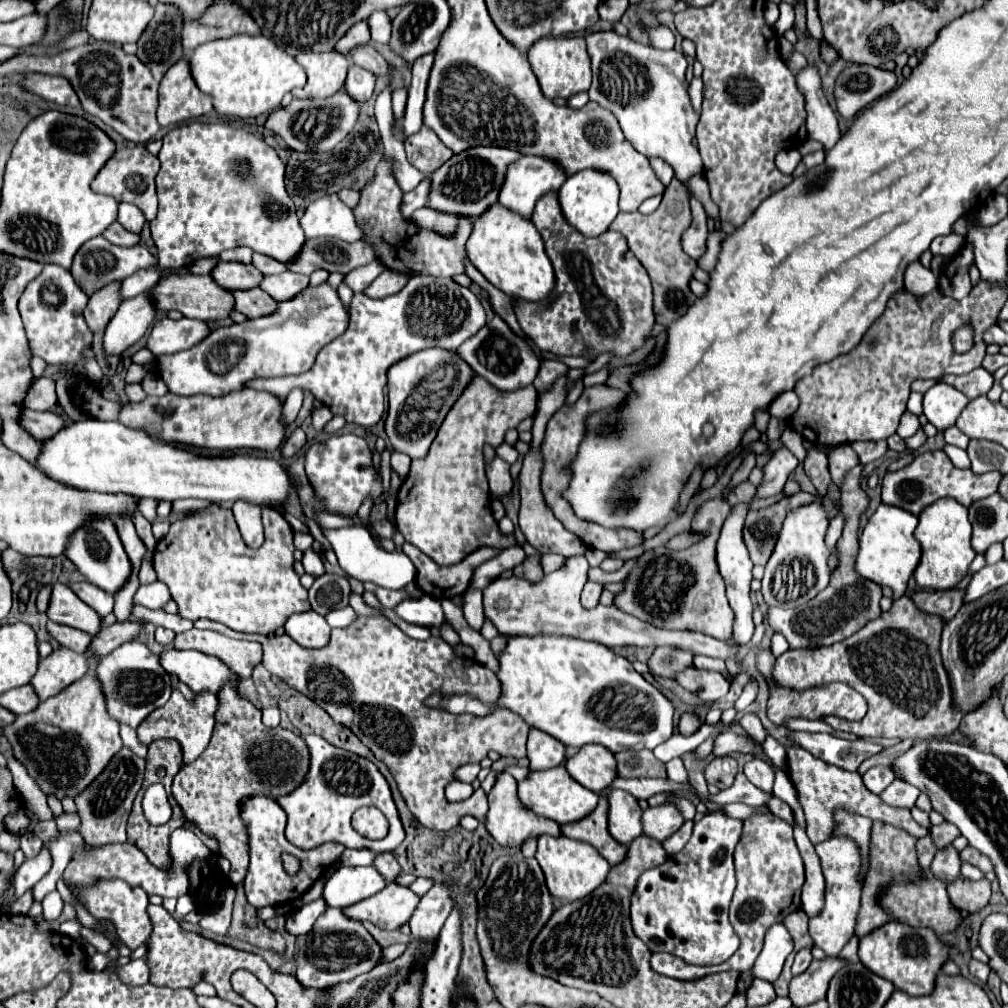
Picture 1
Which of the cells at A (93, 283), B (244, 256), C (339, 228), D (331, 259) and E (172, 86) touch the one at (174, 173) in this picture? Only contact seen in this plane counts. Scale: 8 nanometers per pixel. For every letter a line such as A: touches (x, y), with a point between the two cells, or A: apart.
A: touches (157, 261)
B: touches (238, 246)
C: touches (301, 228)
D: touches (299, 252)
E: touches (183, 121)

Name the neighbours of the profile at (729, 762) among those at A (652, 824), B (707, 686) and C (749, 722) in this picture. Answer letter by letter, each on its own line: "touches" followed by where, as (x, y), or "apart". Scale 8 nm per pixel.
A: apart
B: apart
C: apart

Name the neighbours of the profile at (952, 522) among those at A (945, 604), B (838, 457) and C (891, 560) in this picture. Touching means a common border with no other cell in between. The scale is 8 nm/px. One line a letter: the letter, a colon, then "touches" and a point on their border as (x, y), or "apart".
A: touches (937, 589)
B: apart
C: touches (919, 544)

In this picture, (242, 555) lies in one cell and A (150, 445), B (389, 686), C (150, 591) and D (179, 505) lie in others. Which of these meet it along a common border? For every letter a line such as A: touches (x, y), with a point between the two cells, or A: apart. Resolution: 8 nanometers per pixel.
A: touches (222, 502)
B: touches (232, 628)
C: touches (167, 588)
D: touches (205, 507)

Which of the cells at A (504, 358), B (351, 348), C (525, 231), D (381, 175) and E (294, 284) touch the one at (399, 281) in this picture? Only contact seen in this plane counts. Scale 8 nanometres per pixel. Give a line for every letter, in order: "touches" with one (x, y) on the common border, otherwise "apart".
A: apart
B: touches (386, 296)
C: apart
D: touches (397, 272)
E: apart

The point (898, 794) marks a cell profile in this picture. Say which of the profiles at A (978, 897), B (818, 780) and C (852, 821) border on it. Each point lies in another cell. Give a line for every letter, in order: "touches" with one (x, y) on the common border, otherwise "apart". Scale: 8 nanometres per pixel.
A: apart
B: touches (891, 805)
C: apart

